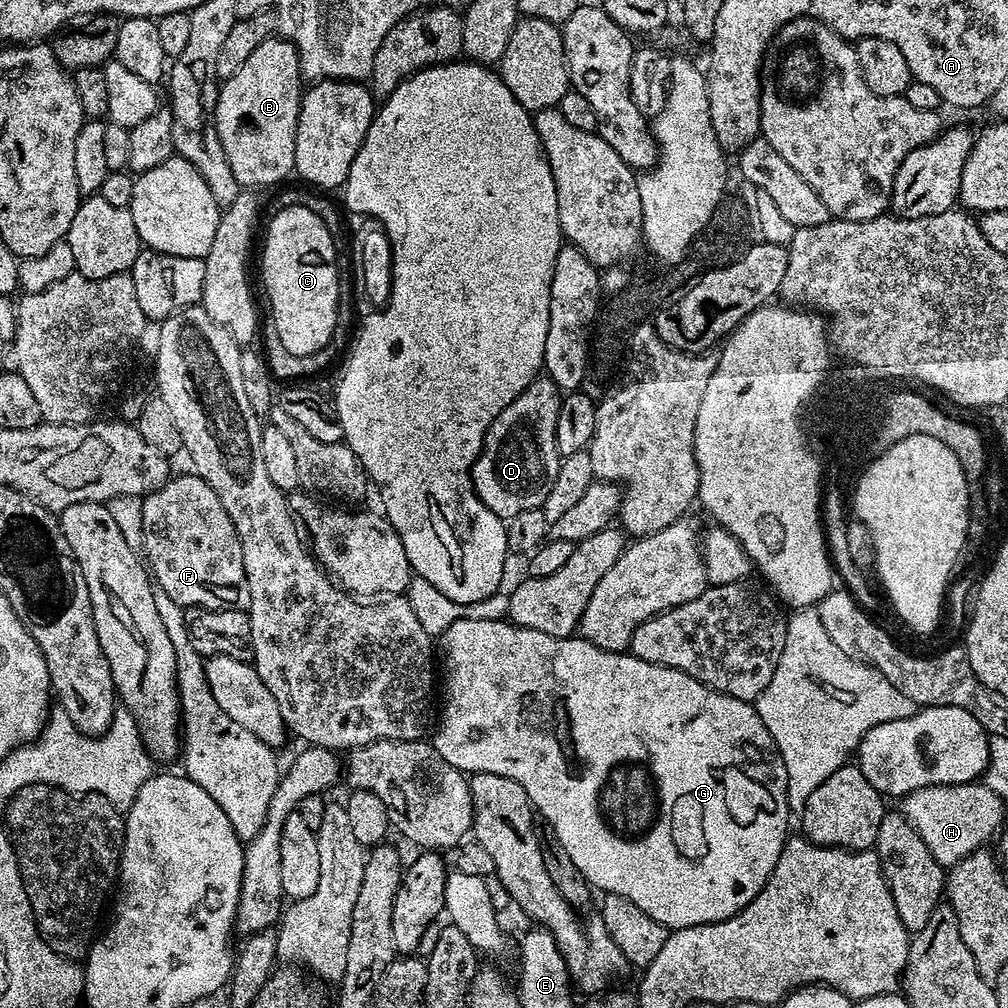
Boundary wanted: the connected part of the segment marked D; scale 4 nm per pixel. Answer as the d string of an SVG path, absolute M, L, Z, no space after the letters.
M537 378L488 427L480 457L472 467L472 485L478 498L500 520L507 522L523 511L543 509L562 459L556 445L561 399L553 380Z

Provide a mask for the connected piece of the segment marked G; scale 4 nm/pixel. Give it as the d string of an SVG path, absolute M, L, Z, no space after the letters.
M460 619L445 630L442 642L444 642L444 709L440 712L440 725L436 728L436 737L431 737L430 740L432 747L438 750L438 754L442 754L442 758L446 758L446 762L450 762L450 766L454 766L462 773L489 772L490 774L498 774L502 778L514 778L514 782L518 782L518 786L522 786L522 790L526 790L528 800L538 813L539 819L550 822L554 834L558 834L558 842L562 842L566 854L570 854L574 866L578 866L578 870L582 870L582 874L593 889L600 891L601 888L601 893L609 896L630 898L630 902L634 902L634 906L638 906L638 910L646 910L646 914L650 914L650 918L654 918L654 922L663 924L669 930L689 928L695 924L713 924L719 920L730 918L741 912L760 893L782 854L784 844L788 841L790 809L788 806L788 787L786 786L786 766L782 762L780 751L776 749L774 738L770 738L770 730L766 730L762 718L756 713L755 707L749 701L730 698L718 690L707 688L702 682L690 678L690 674L682 674L682 670L642 662L637 656L624 652L607 652L601 648L596 648L589 640L585 640L579 635L551 636L542 630L519 628L517 624L511 623L507 619L496 621Z

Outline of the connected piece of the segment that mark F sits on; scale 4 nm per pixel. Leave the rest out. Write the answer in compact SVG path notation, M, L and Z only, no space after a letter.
M195 474L176 476L164 485L153 487L143 497L142 530L144 531L143 555L154 581L161 593L169 596L173 605L185 610L205 608L206 610L242 610L248 611L250 602L250 586L246 582L246 570L242 562L242 542L234 530L234 522L230 522L230 514L226 514L226 506L218 502L218 494L210 490L210 486Z

